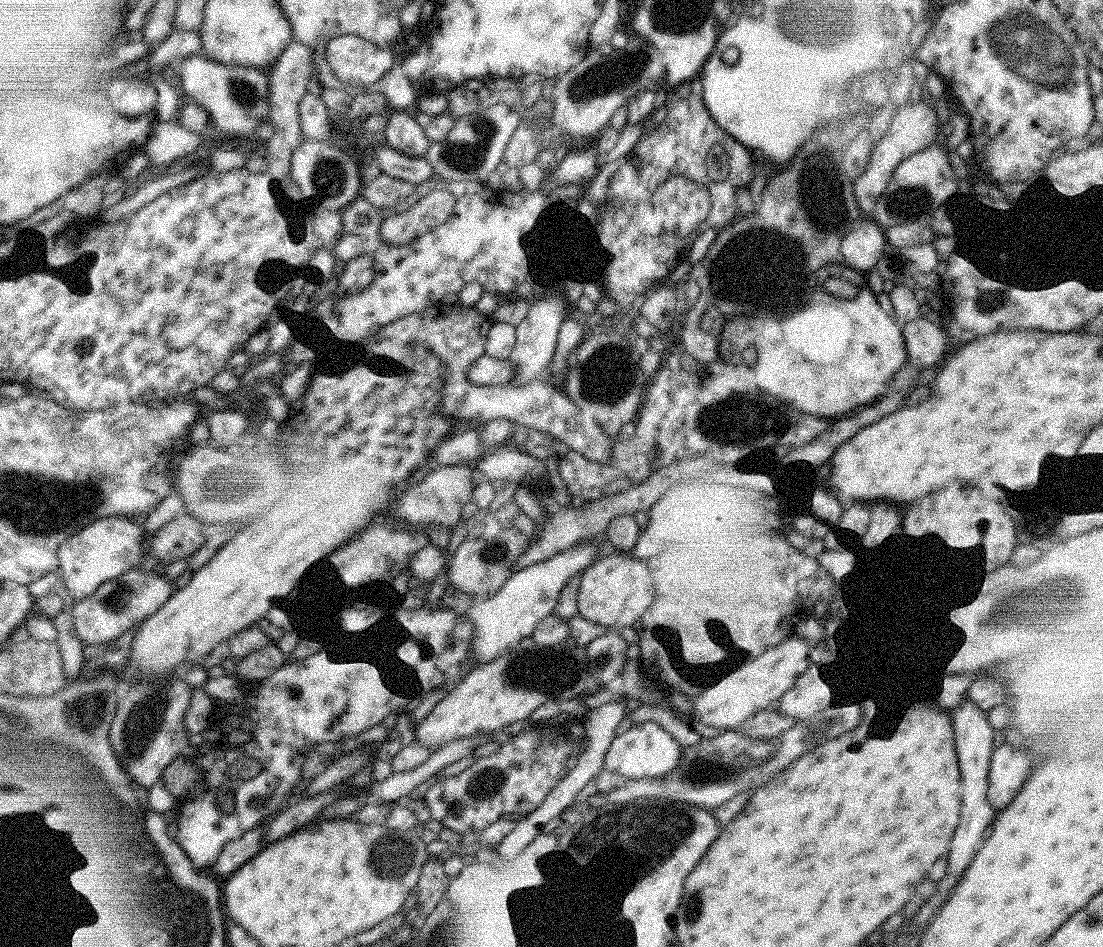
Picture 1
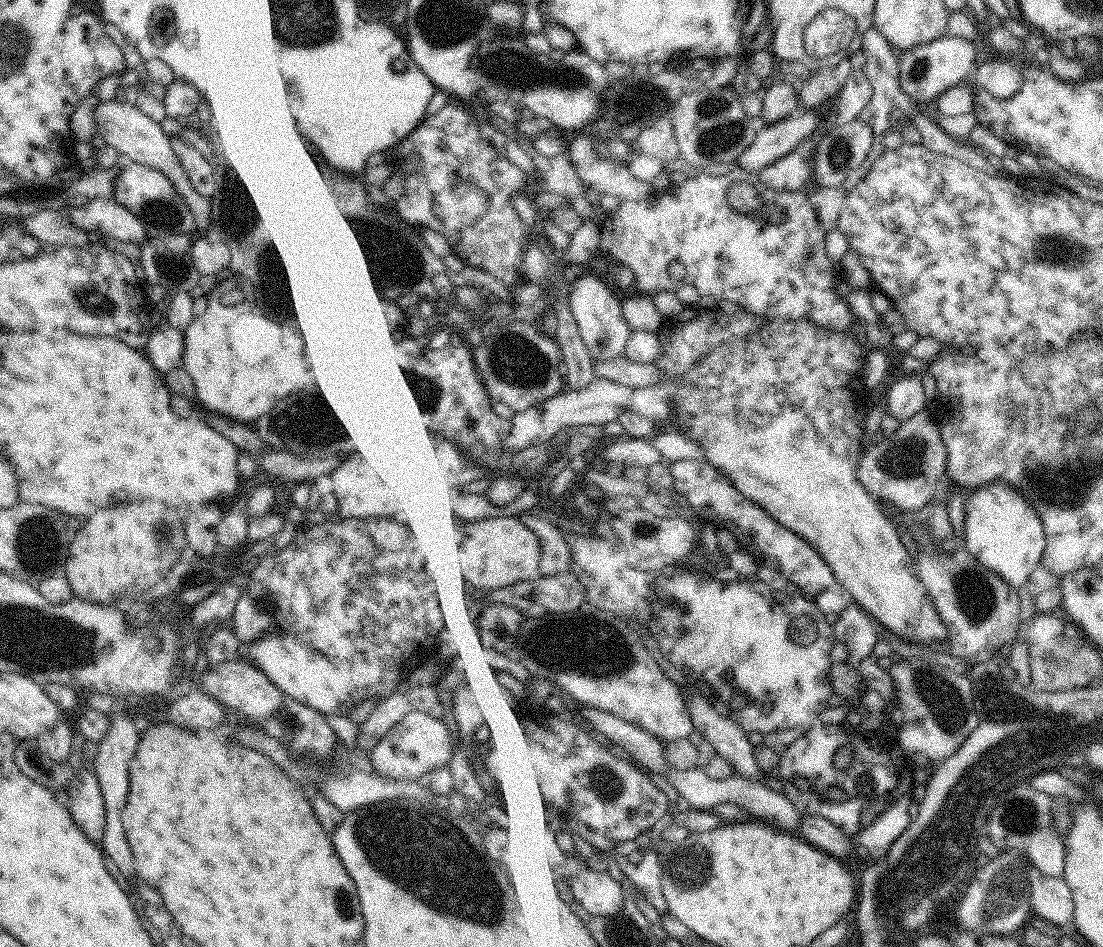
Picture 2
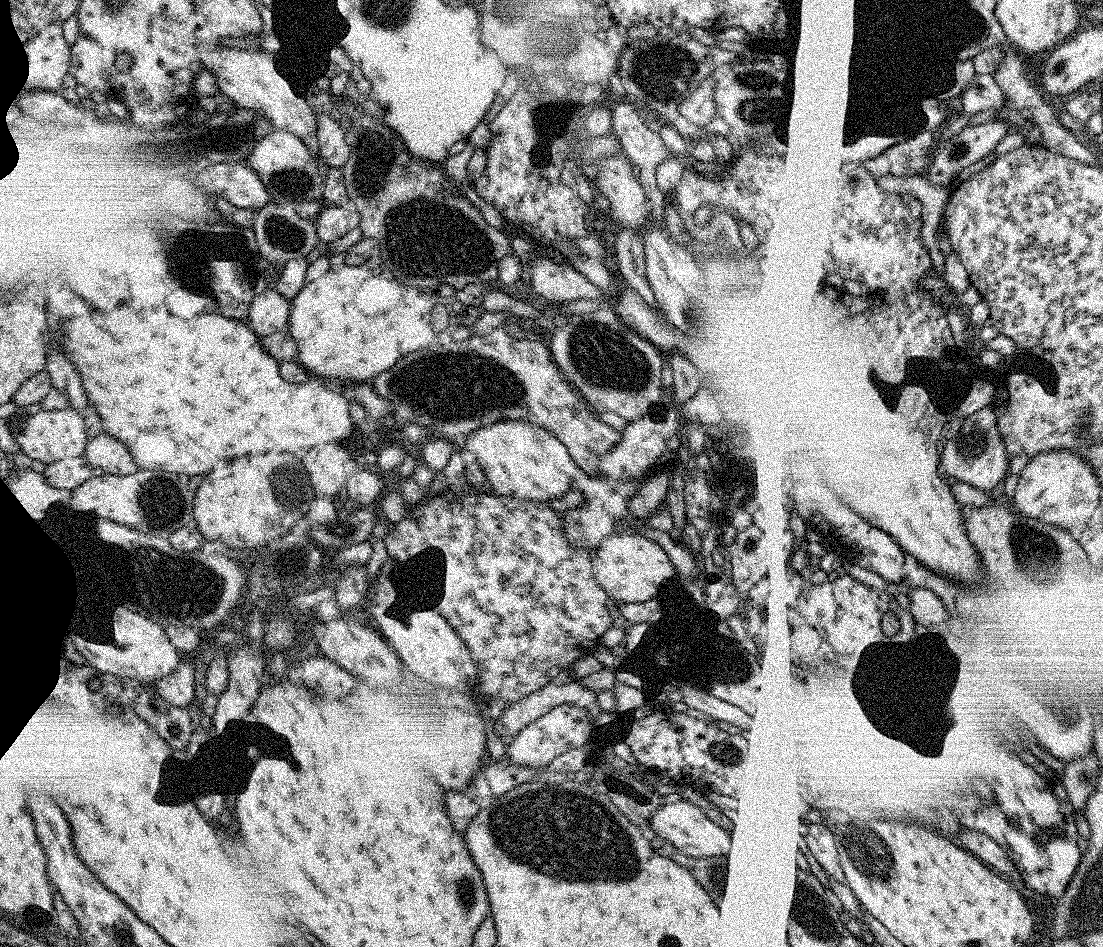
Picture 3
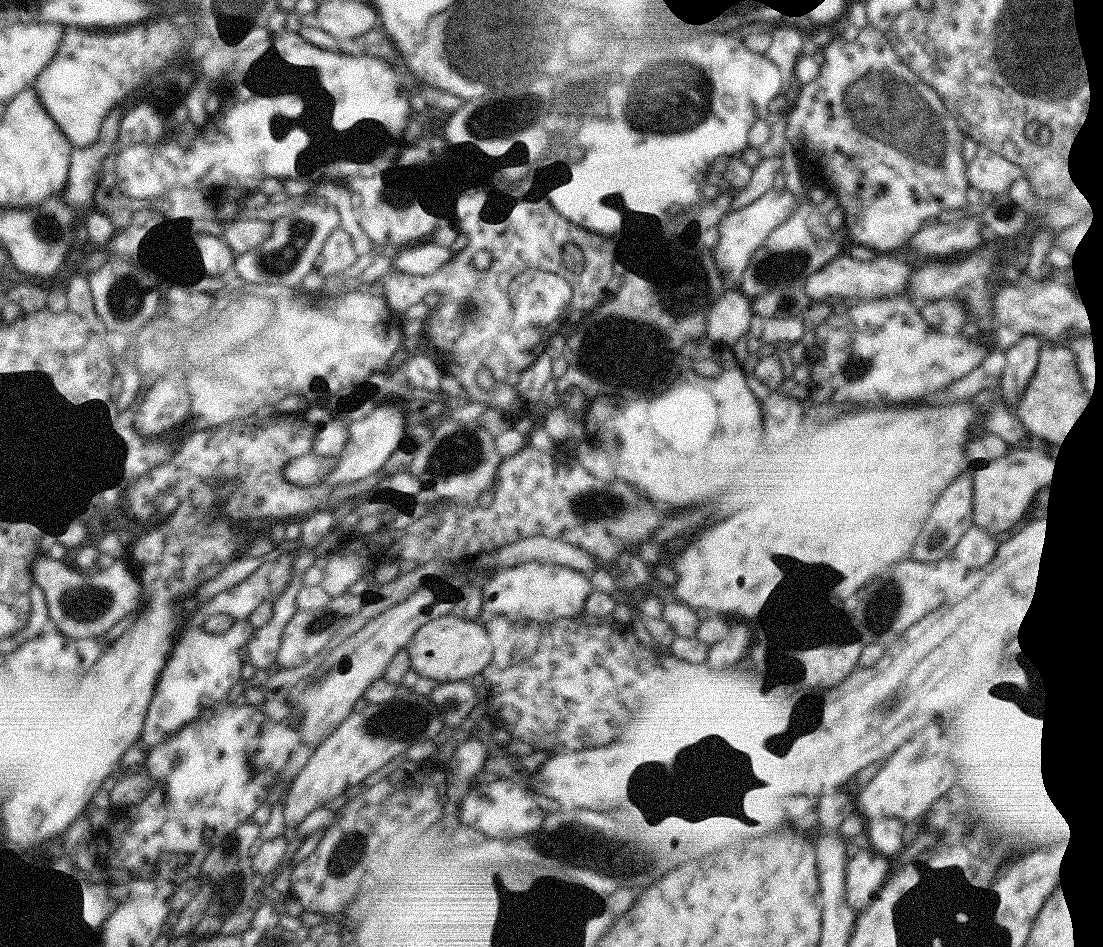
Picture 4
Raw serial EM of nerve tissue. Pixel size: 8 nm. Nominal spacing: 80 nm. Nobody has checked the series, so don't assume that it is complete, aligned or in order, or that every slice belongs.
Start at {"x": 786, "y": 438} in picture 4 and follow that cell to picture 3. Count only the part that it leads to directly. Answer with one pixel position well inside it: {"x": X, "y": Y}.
{"x": 268, "y": 313}

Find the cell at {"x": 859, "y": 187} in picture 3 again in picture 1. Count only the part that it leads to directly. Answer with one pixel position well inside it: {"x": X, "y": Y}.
{"x": 499, "y": 240}

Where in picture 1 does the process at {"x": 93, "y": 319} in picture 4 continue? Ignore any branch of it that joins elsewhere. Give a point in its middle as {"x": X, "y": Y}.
{"x": 290, "y": 79}

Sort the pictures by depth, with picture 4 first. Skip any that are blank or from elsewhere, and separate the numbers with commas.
4, 1, 2, 3

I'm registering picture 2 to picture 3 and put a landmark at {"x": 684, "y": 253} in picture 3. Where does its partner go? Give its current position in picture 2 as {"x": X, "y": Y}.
{"x": 608, "y": 276}

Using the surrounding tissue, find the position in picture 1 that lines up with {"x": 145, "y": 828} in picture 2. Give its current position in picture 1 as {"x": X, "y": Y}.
{"x": 945, "y": 799}

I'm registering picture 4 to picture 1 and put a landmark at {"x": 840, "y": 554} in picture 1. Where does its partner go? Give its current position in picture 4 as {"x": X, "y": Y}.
{"x": 690, "y": 661}

